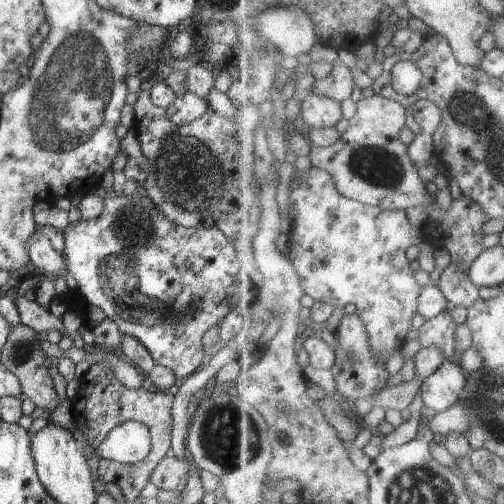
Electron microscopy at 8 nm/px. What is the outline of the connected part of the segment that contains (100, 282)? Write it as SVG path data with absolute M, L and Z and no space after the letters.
M101 182L100 185L92 190L91 194L96 194L103 199L103 211L96 218L88 220L81 218L77 223L69 224L62 231L65 243L63 250L60 252L67 266L68 274L72 275L76 281L77 286L75 290L90 305L101 308L105 316L117 324L119 331L123 335L130 335L137 338L146 347L146 350L152 355L156 363L172 370L178 378L184 378L190 376L192 373L196 373L201 368L202 358L207 353L202 349L201 340L204 333L210 330L212 326L224 326L228 324L238 315L245 318L253 312L258 311L262 295L262 285L261 279L254 269L254 262L250 250L243 248L241 241L227 239L226 235L216 227L185 227L177 225L175 222L168 220L150 198L142 196L138 192L130 195L126 195L125 193L117 194L112 187L109 189L104 188Z

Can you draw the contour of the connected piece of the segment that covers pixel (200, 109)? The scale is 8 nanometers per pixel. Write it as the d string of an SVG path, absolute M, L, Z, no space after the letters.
M186 91L183 95L177 95L166 112L172 124L182 126L200 118L213 104L211 99L200 98L197 94Z

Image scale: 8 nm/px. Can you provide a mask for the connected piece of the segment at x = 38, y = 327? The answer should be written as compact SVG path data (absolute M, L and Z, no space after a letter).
M18 297L15 301L21 323L33 328L40 335L45 335L48 330L58 330L65 335L62 316L57 317L44 306L34 301L29 301L24 297Z

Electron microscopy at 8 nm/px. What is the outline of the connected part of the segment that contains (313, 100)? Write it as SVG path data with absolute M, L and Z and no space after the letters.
M312 93L303 102L303 117L312 129L335 127L340 120L344 120L342 101Z

